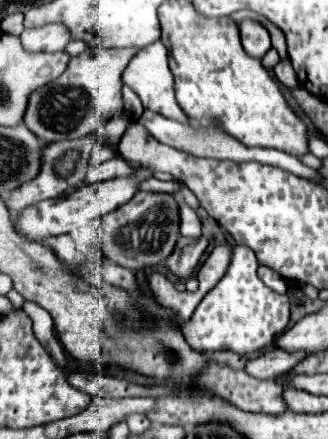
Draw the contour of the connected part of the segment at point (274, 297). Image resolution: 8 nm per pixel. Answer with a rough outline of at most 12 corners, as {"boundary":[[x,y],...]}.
{"boundary":[[248,246],[180,322],[200,352],[262,350],[284,332],[286,294]]}

